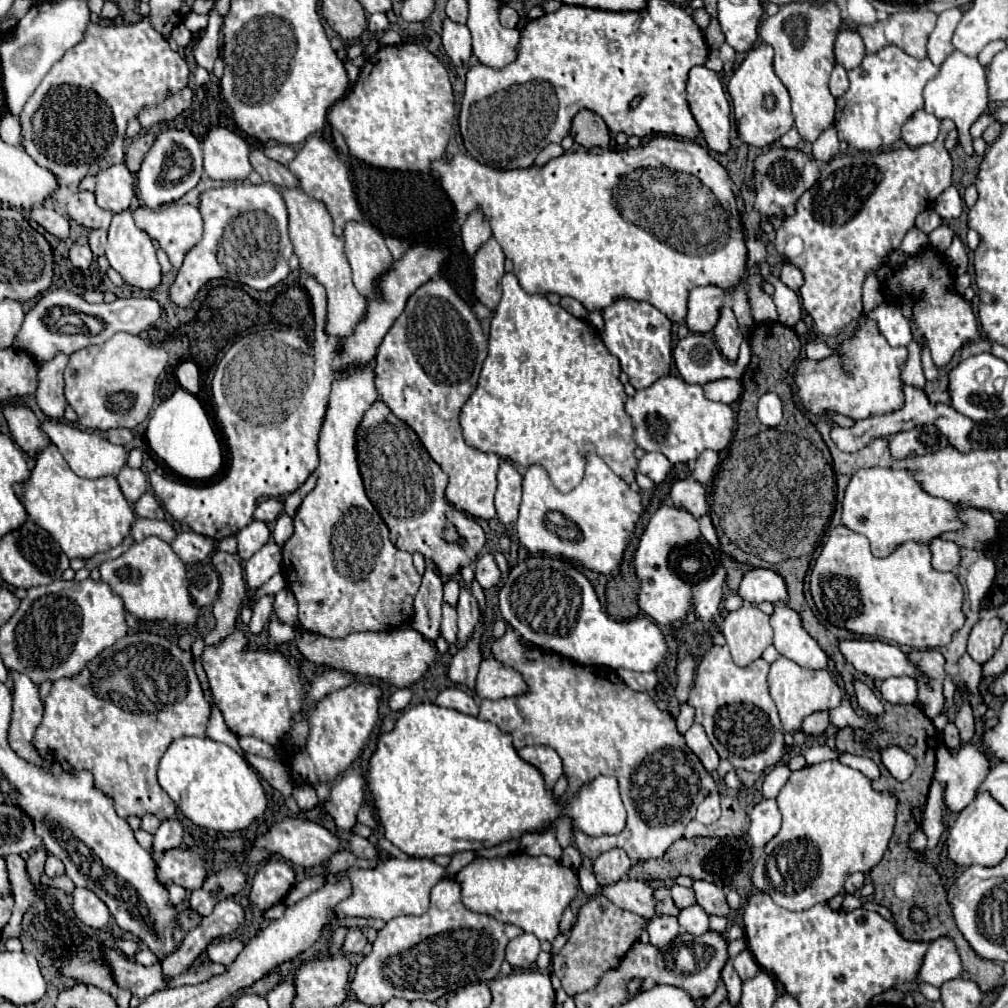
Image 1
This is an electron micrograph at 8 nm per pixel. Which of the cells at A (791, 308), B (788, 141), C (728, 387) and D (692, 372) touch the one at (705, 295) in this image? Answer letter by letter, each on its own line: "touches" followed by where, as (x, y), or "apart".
A: apart
B: apart
C: apart
D: touches (699, 332)

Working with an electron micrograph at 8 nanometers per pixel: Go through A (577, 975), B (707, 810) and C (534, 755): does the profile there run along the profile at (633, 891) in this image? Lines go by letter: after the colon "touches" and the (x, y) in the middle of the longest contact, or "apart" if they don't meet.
A: touches (623, 908)
B: apart
C: apart

